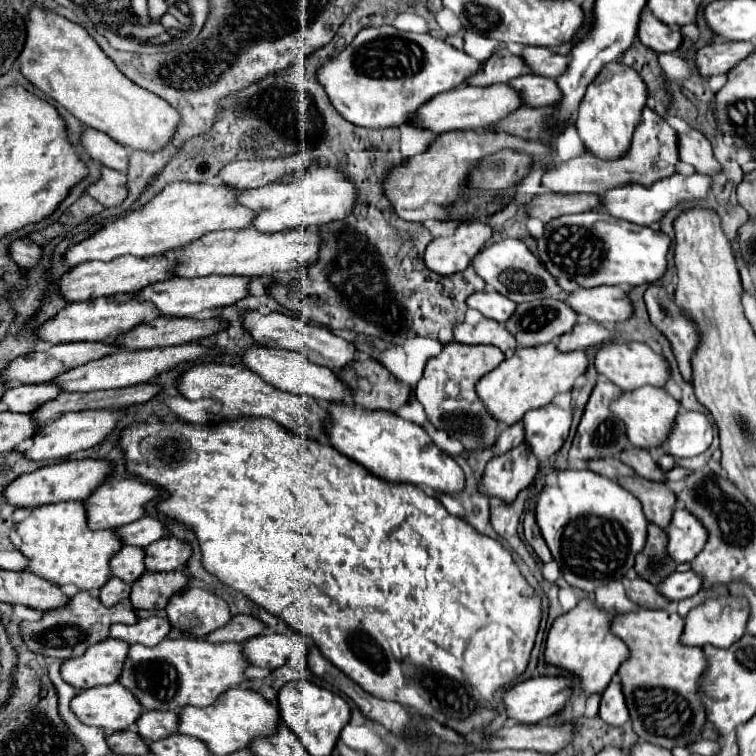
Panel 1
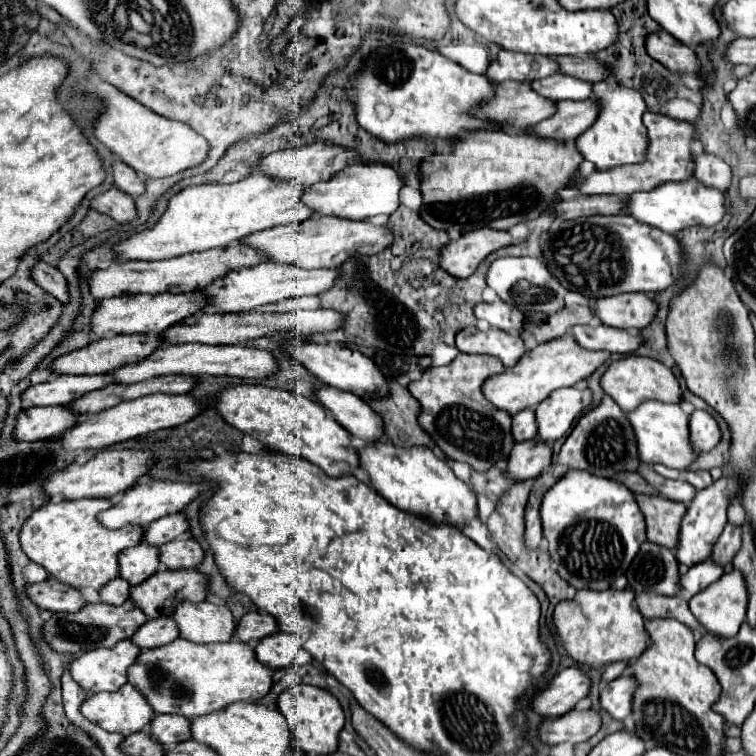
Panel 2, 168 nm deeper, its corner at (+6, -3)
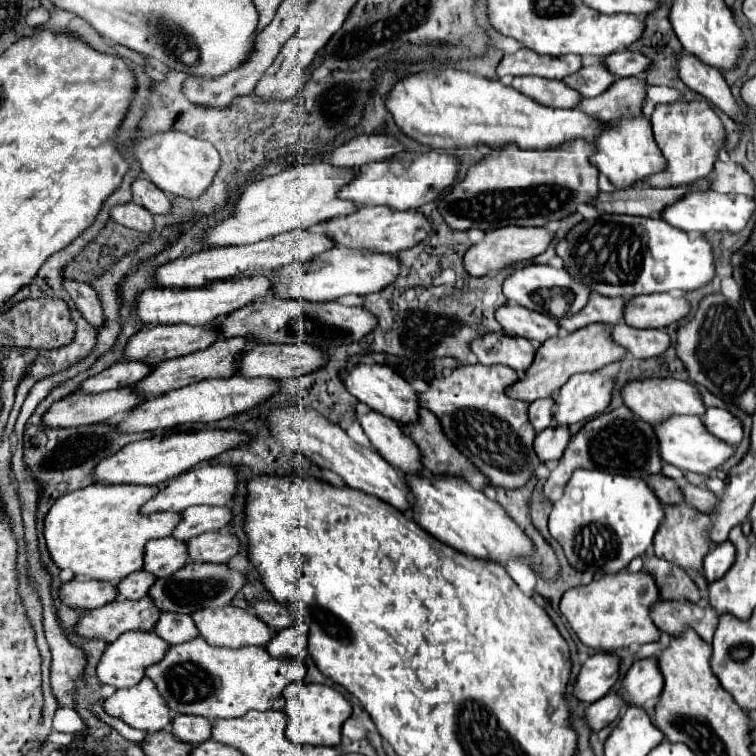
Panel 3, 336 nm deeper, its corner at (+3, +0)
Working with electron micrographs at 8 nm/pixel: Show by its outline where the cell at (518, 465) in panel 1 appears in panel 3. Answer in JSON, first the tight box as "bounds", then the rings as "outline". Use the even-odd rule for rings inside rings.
{"bounds":[534,426,572,462],"outline":[[[552,426],[552,428],[546,428],[544,432],[540,432],[536,436],[534,450],[536,450],[536,454],[538,454],[538,458],[542,462],[558,460],[564,454],[570,438],[572,438],[572,434],[570,434],[568,426]]]}

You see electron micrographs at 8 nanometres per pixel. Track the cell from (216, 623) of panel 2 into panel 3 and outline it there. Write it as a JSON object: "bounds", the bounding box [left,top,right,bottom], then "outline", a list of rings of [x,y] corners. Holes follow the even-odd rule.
{"bounds":[192,606,272,646],"outline":[[[224,606],[220,610],[198,610],[192,618],[200,636],[212,646],[266,646],[272,638],[270,628],[244,608]]]}

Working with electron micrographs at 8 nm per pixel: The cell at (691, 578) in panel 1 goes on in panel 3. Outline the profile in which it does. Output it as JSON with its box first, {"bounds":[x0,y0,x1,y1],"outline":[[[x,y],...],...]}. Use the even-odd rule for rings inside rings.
{"bounds":[704,540,736,582],"outline":[[[730,540],[720,542],[720,546],[712,548],[704,558],[704,576],[708,582],[720,580],[734,564],[736,560],[736,548]]]}

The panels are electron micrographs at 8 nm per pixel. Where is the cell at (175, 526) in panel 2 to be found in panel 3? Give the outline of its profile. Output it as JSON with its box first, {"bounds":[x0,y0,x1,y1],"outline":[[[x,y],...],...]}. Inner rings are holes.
{"bounds":[172,506,232,540],"outline":[[[192,506],[182,514],[182,522],[172,534],[178,540],[190,540],[210,530],[222,530],[232,520],[228,506]]]}

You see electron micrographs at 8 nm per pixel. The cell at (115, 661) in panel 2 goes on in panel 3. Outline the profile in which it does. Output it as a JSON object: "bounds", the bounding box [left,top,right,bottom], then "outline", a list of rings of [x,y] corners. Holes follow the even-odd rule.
{"bounds":[98,632,168,688],"outline":[[[124,632],[116,642],[112,642],[100,662],[98,662],[98,678],[102,684],[112,684],[116,688],[132,688],[136,686],[144,676],[146,668],[160,662],[168,650],[168,644],[154,632]]]}

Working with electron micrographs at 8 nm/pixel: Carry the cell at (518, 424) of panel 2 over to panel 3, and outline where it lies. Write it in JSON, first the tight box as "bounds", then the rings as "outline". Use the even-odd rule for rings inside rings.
{"bounds":[528,398,556,432],"outline":[[[544,398],[544,400],[536,400],[534,404],[530,404],[528,416],[530,416],[532,426],[538,432],[542,432],[548,426],[552,426],[552,420],[554,420],[554,404],[556,404],[554,398]]]}

